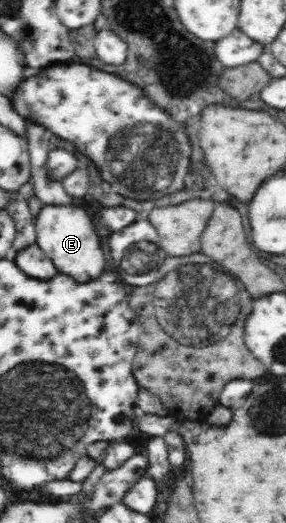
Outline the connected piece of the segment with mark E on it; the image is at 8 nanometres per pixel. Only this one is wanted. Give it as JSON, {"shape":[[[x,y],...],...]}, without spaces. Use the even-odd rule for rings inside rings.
{"shape":[[[46,205],[35,220],[35,242],[53,261],[59,273],[68,275],[78,283],[96,282],[104,275],[107,270],[105,252],[101,250],[101,242],[91,218],[81,208],[70,205]]]}

